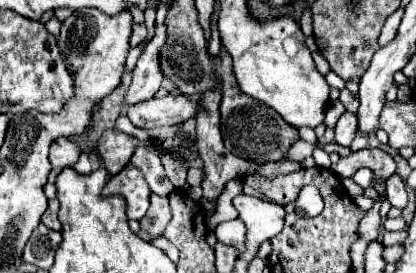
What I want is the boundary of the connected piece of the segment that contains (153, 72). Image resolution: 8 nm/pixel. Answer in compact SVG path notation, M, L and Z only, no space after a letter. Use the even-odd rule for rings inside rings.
M164 24L156 26L154 38L146 46L146 50L140 54L138 64L132 72L132 84L124 98L124 102L128 106L154 98L156 90L160 88L162 72L160 72L160 64L158 64L158 52L164 46L164 36L166 36L166 26Z

